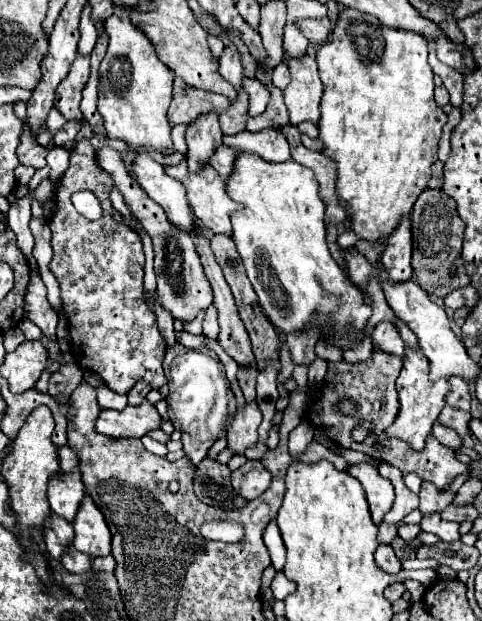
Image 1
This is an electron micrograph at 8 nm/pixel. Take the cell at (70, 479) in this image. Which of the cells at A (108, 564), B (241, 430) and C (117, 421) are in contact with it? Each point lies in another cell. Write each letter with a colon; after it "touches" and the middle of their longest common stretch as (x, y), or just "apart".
A: apart
B: apart
C: apart

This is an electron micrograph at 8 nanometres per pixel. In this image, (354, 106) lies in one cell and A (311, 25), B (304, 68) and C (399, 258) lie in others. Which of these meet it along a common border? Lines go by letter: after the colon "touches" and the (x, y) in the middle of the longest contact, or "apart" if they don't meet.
A: touches (328, 40)
B: touches (322, 90)
C: touches (396, 228)

